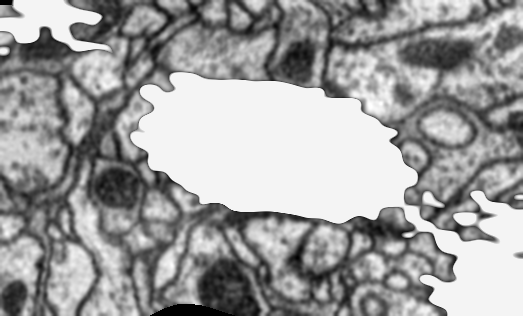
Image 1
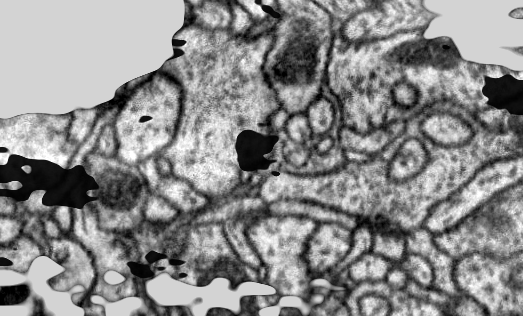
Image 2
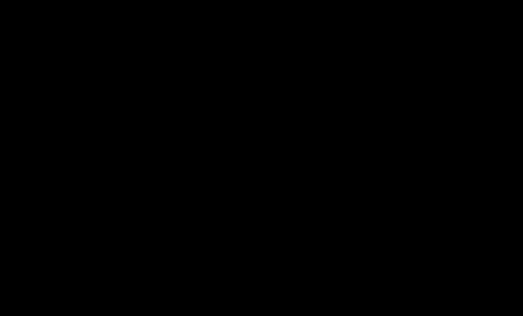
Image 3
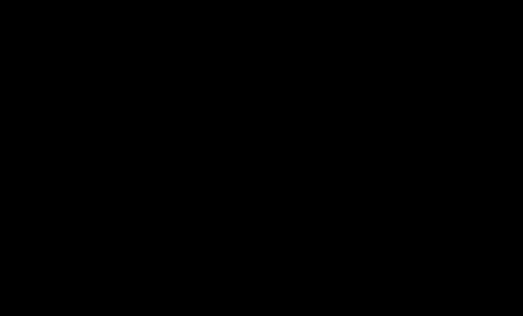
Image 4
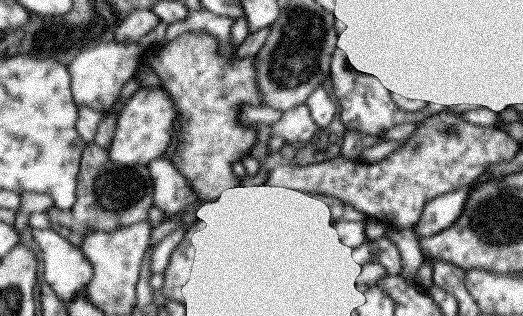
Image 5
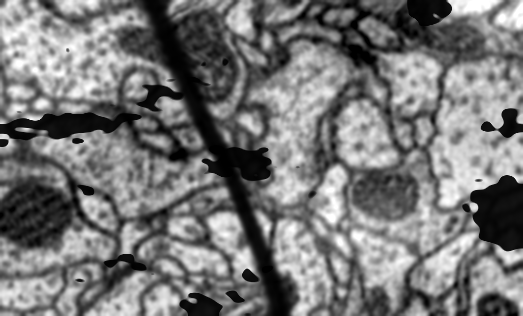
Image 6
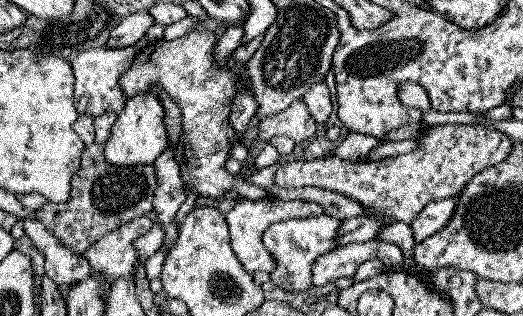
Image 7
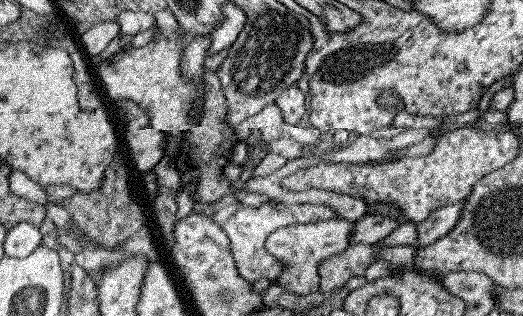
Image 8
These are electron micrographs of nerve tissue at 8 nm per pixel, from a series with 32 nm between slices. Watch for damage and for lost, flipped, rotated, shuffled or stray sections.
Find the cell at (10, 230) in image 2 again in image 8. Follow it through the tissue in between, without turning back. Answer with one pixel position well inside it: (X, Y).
(23, 241)

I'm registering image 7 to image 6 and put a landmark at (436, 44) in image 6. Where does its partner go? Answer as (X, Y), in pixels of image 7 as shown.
(79, 41)

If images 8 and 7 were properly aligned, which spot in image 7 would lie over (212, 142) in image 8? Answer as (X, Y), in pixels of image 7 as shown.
(207, 137)

